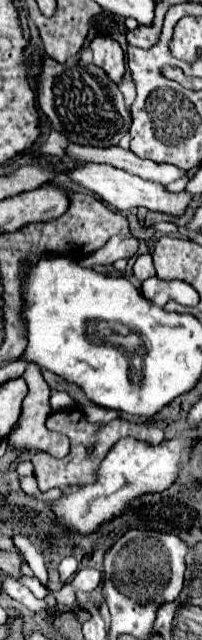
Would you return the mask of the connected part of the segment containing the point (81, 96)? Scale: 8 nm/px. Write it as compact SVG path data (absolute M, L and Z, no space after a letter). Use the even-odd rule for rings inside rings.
M52 58L44 60L38 80L38 108L50 120L52 128L80 146L114 146L130 128L130 112L124 108L120 88L94 64L84 64L74 58L58 64Z

